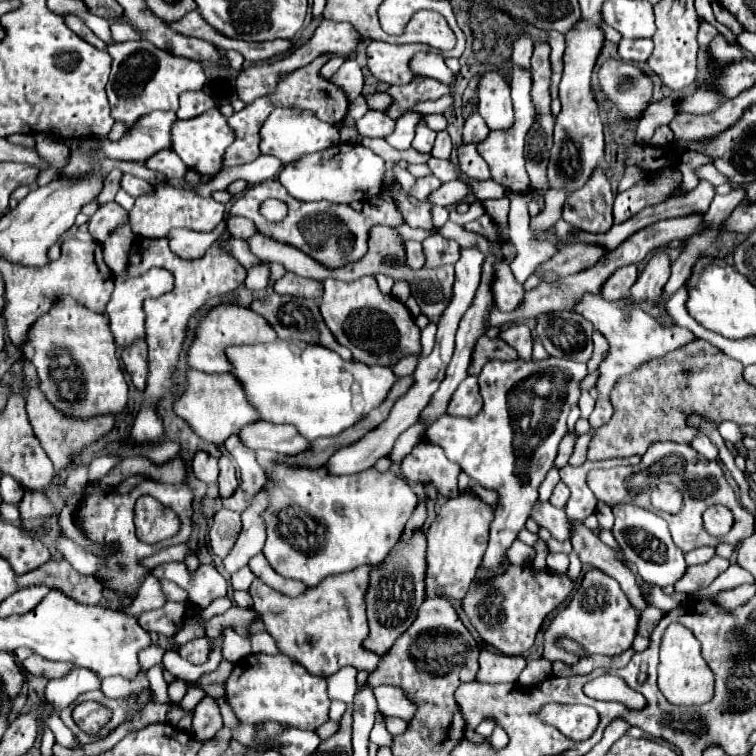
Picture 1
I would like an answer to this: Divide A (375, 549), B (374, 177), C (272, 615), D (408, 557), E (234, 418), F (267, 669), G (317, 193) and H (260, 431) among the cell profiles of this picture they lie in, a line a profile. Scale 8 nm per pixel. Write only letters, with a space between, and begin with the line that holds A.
A
B G
C
D
E
F
H

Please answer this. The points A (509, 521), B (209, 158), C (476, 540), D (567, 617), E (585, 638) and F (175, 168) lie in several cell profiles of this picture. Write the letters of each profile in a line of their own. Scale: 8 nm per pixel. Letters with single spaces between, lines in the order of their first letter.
A
B
C
D E
F

